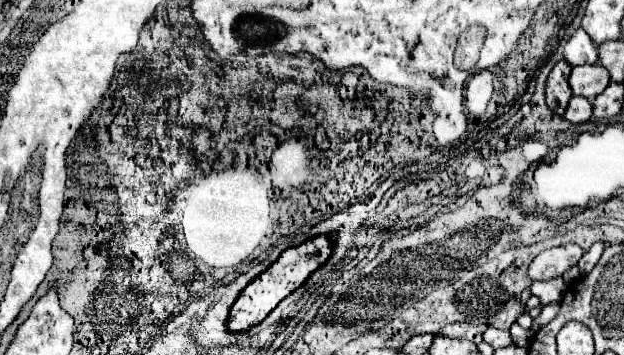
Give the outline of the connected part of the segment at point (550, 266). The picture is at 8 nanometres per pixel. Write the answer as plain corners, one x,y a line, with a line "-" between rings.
560,245
548,251
542,251
528,269
528,275
532,281
548,281
554,277
564,275
572,265
580,261
584,255
584,249
578,245

